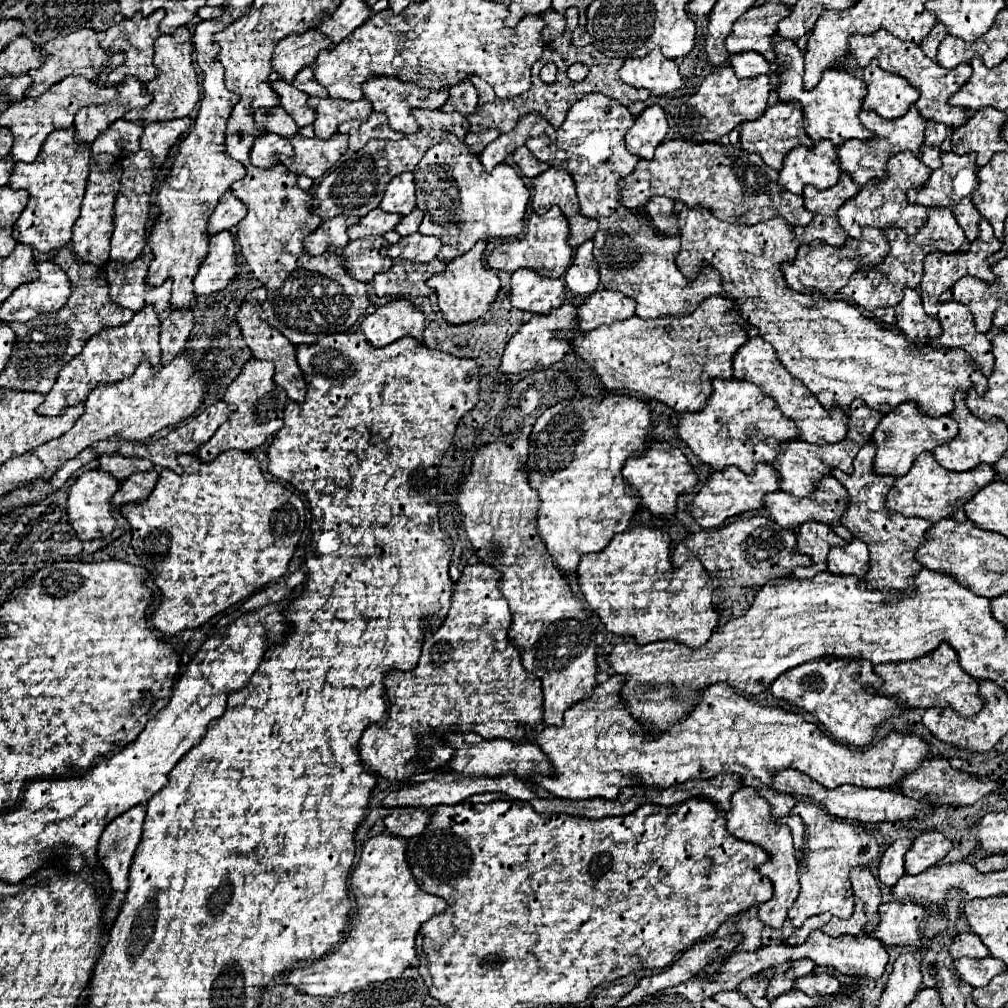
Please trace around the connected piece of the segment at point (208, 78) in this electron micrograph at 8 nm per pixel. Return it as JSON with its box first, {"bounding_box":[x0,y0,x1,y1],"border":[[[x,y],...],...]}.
{"bounding_box":[146,21,246,309],"border":[[[200,21],[196,25],[194,47],[198,55],[198,65],[204,71],[204,99],[202,99],[194,129],[180,141],[178,155],[174,157],[174,167],[156,195],[160,217],[148,239],[154,259],[150,261],[146,285],[158,287],[166,279],[172,279],[170,309],[190,309],[192,307],[192,301],[196,297],[192,281],[198,275],[200,263],[208,255],[208,233],[206,233],[208,217],[218,205],[218,199],[230,189],[230,185],[246,175],[246,167],[230,159],[224,151],[226,121],[234,105],[238,103],[238,95],[228,91],[224,85],[222,67],[216,61],[218,47],[212,43],[212,35],[226,25],[228,21]]]}

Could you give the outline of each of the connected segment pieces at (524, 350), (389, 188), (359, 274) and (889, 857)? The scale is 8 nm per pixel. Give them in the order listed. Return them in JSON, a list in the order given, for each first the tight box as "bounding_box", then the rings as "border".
[{"bounding_box":[502,303,578,373],"border":[[[564,303],[560,309],[550,311],[548,315],[532,315],[528,323],[522,323],[516,335],[508,341],[504,355],[502,355],[502,373],[520,373],[534,367],[548,367],[560,361],[570,351],[568,339],[558,339],[554,331],[576,331],[578,329],[578,309],[574,303]]]},{"bounding_box":[380,173,416,215],"border":[[[404,173],[404,175],[396,175],[396,179],[392,179],[386,185],[380,209],[388,211],[388,213],[398,213],[398,215],[408,215],[410,211],[414,211],[416,207],[416,197],[414,197],[414,175],[412,173]]]},{"bounding_box":[342,236,394,281],"border":[[[368,236],[360,241],[350,241],[342,255],[346,259],[346,271],[358,281],[372,281],[372,277],[380,271],[388,271],[394,261],[382,255],[378,249],[387,248],[387,240],[383,236]]]},{"bounding_box":[878,839,912,887],"border":[[[898,839],[882,853],[880,865],[878,865],[878,879],[884,885],[892,887],[904,875],[904,855],[908,847],[912,847],[910,839]]]}]

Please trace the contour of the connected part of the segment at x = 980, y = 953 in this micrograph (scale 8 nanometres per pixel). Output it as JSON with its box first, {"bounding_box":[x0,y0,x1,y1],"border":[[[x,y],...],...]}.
{"bounding_box":[950,933,990,959],"border":[[[958,933],[950,945],[950,955],[954,959],[958,957],[974,957],[974,959],[984,959],[990,955],[990,951],[986,949],[986,945],[980,941],[978,935],[974,933]]]}

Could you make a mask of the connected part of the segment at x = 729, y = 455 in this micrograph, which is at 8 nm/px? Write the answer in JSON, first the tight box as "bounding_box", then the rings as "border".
{"bounding_box":[678,381,798,475],"border":[[[720,381],[714,383],[714,393],[700,413],[682,413],[678,423],[678,435],[682,441],[706,461],[714,471],[736,465],[744,473],[752,475],[758,463],[774,463],[780,445],[798,439],[798,427],[794,421],[782,415],[774,399],[760,387],[748,381]]]}

